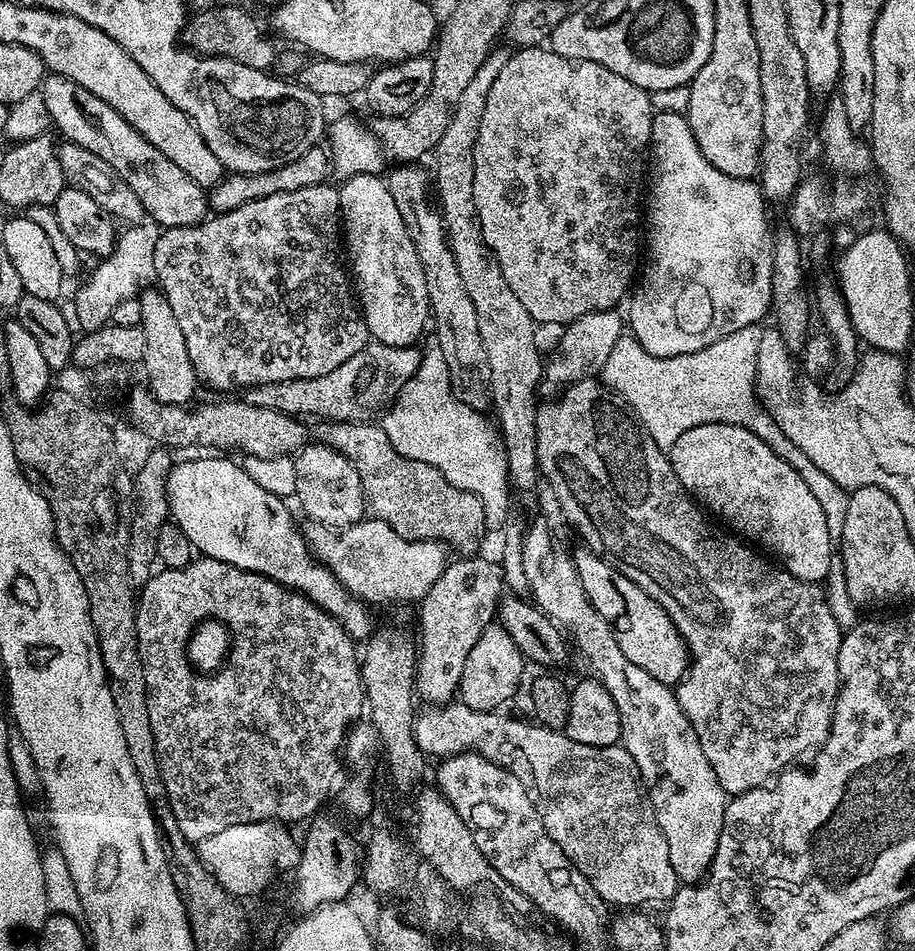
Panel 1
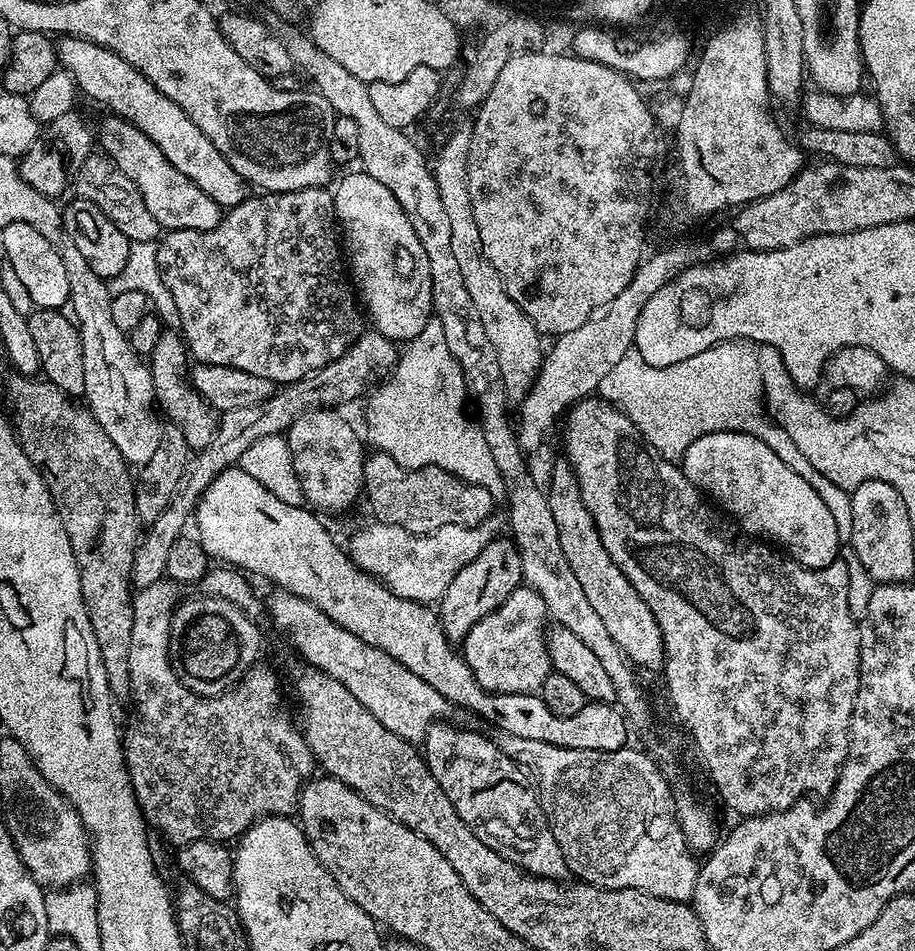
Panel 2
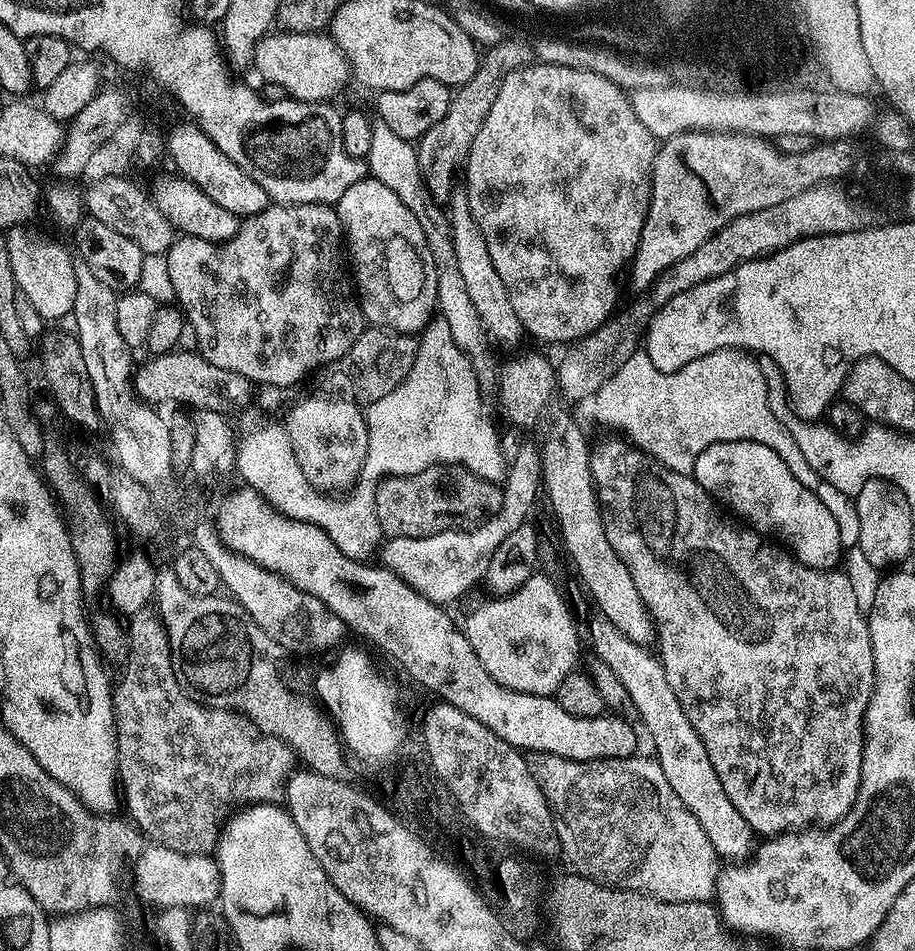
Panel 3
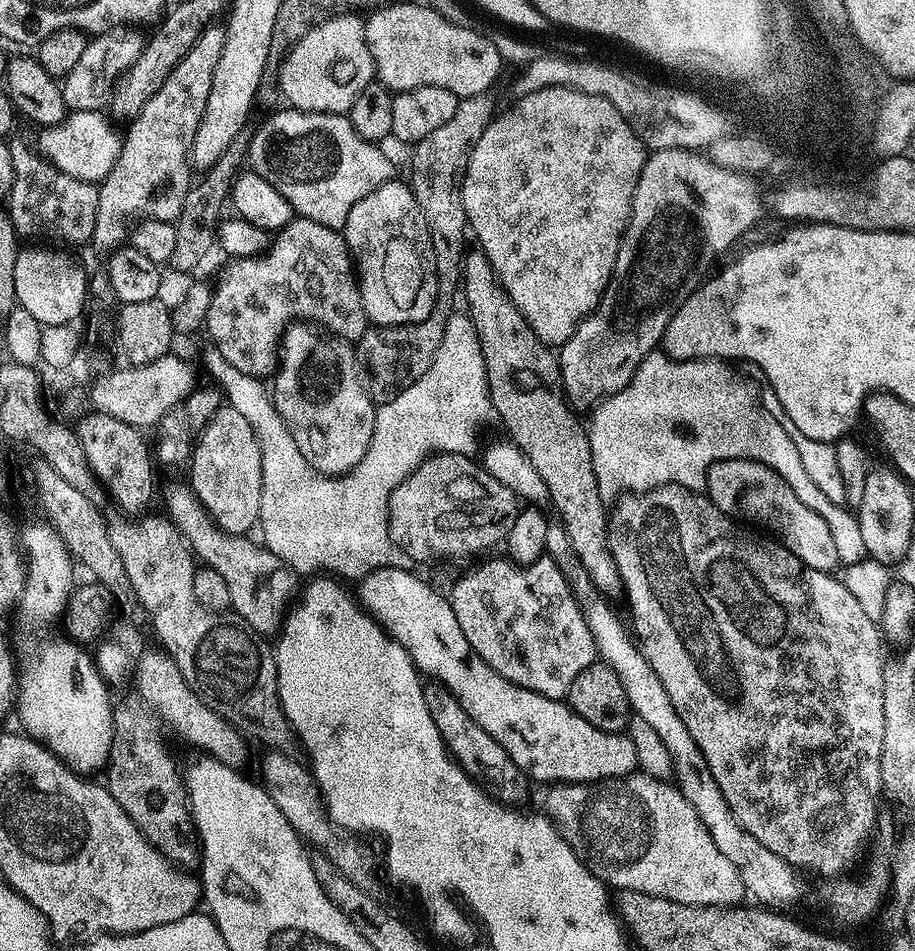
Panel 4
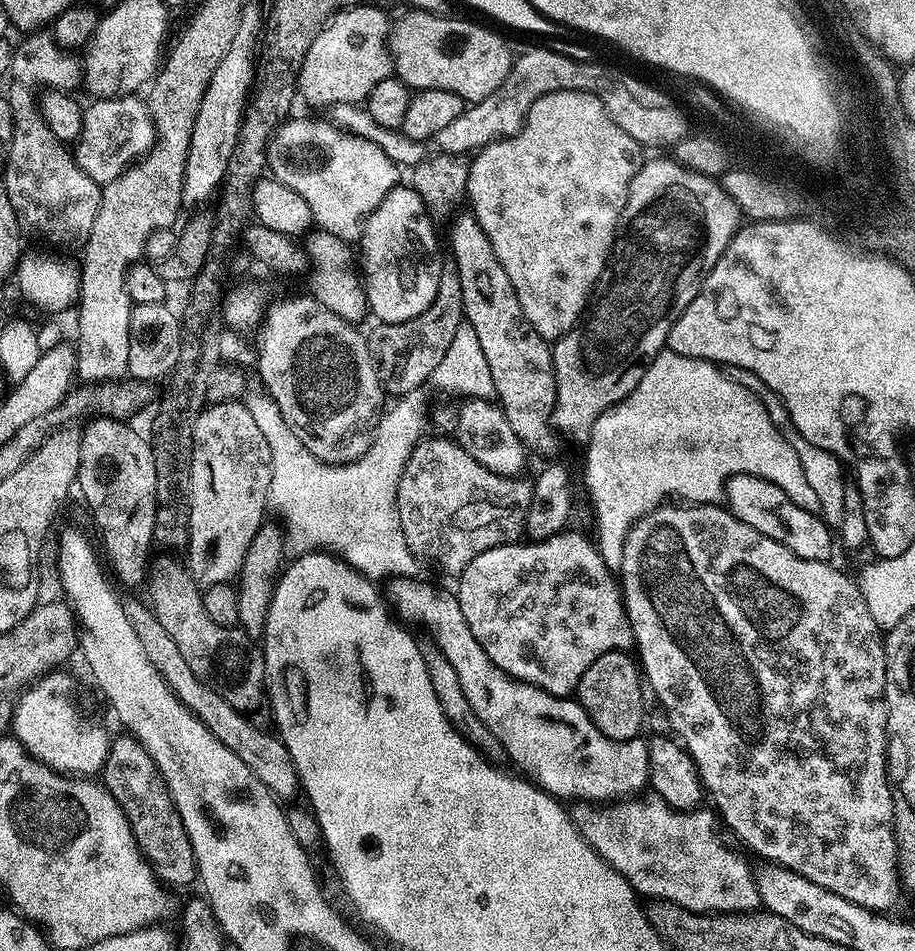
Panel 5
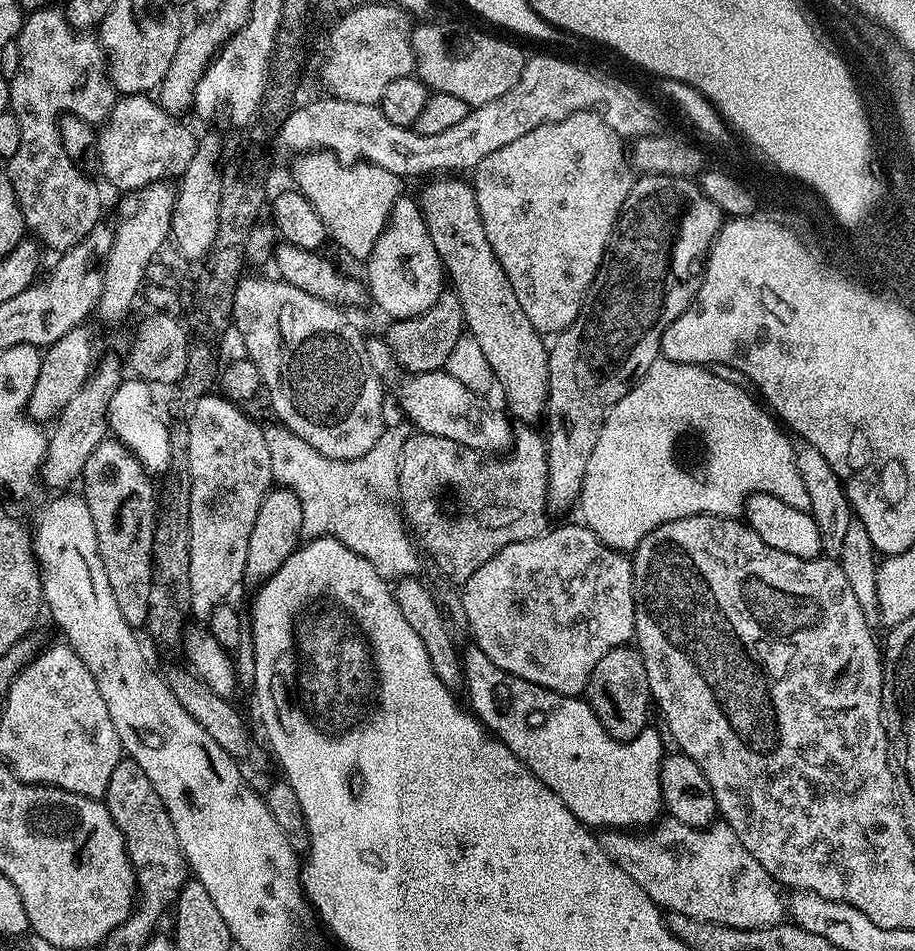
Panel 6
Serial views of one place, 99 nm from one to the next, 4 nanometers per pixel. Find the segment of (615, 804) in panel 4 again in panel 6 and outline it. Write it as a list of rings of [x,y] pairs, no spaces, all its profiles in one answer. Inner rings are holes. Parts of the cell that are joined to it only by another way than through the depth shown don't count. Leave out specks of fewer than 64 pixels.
[[[664,818],[647,830],[608,830],[603,833],[602,843],[608,857],[646,894],[653,902],[668,912],[686,914],[691,920],[709,920],[712,924],[721,924],[727,928],[771,928],[779,924],[786,916],[786,896],[781,885],[772,879],[772,875],[742,846],[730,825],[723,822],[713,823],[706,828],[686,826],[671,818]]]

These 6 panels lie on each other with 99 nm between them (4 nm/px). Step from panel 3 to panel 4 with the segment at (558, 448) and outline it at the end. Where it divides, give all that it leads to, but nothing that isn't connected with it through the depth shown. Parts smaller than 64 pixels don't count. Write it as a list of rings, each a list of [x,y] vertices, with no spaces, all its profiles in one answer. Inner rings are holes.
[[[479,250],[469,251],[462,265],[462,293],[468,299],[467,311],[476,323],[478,338],[482,342],[484,365],[488,371],[488,396],[492,400],[492,411],[504,423],[509,432],[511,443],[517,444],[530,458],[530,462],[549,490],[551,507],[556,510],[558,520],[564,525],[569,535],[574,554],[578,556],[582,566],[586,566],[586,574],[594,582],[596,589],[609,601],[616,602],[624,596],[624,583],[618,574],[618,566],[608,549],[608,517],[606,501],[600,496],[598,482],[592,465],[590,442],[585,425],[576,421],[560,382],[560,362],[557,353],[549,345],[544,344],[530,330],[526,318],[514,306],[514,302],[506,294],[506,290],[496,279],[490,262]]]

